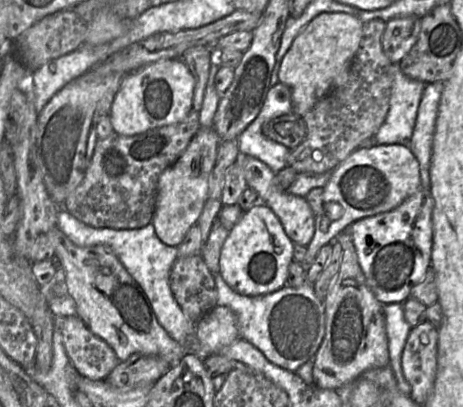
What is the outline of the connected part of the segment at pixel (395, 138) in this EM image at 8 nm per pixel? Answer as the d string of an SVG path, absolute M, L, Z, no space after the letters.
M392 64L392 70L389 110L373 139L377 144L400 144L409 147L426 83L405 76L399 64Z

